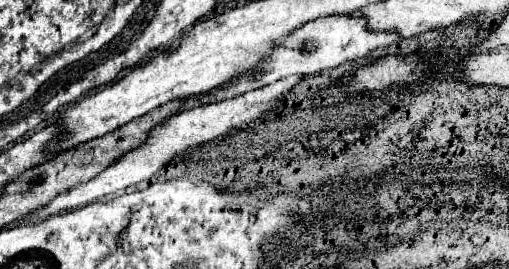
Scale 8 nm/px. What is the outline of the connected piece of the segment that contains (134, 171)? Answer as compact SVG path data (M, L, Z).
M291 75L287 79L279 79L279 81L271 83L267 87L253 89L253 91L247 91L243 95L219 101L219 103L201 105L201 107L195 107L195 109L189 109L189 111L181 111L179 115L173 115L171 119L155 125L149 131L149 137L139 147L135 147L133 151L127 151L125 155L121 155L119 159L115 159L115 163L111 163L111 167L107 167L107 171L95 175L95 179L89 179L87 183L79 183L77 187L71 187L71 189L63 191L51 203L35 209L35 213L31 211L25 217L25 221L47 219L47 217L51 217L55 213L61 213L61 211L79 209L79 207L85 207L87 203L99 201L99 199L109 197L109 195L113 195L113 193L117 193L121 189L127 189L129 185L135 185L135 183L141 183L141 181L149 181L155 175L155 171L159 171L161 167L165 167L171 161L171 157L175 157L177 153L183 153L185 149L195 147L195 145L203 145L203 143L207 143L207 141L223 135L223 133L227 133L231 127L241 127L243 123L249 123L249 121L257 119L261 115L261 111L275 107L279 103L279 97L283 93L291 91L291 87L297 85L301 79L303 79L301 75Z

